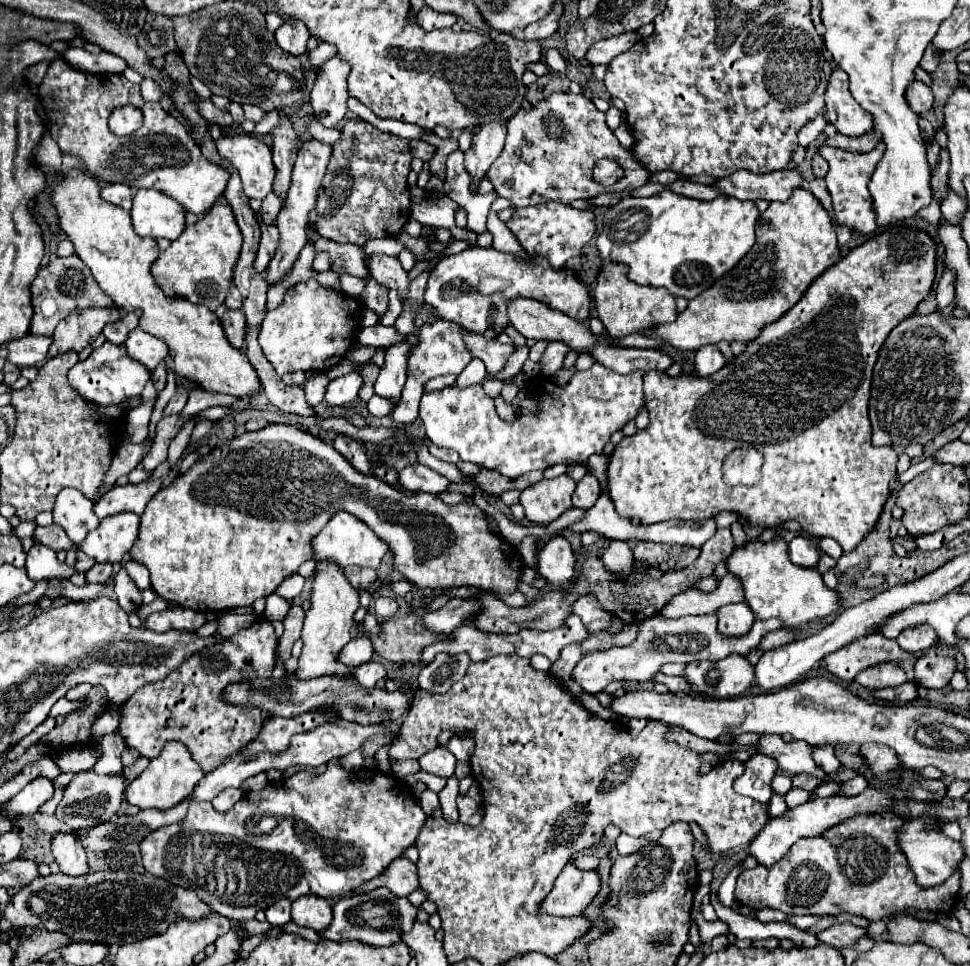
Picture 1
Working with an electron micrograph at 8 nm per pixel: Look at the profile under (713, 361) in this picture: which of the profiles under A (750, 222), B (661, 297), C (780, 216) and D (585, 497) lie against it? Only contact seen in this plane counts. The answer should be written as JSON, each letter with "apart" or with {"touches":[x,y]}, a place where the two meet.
{"A":"apart","B":"apart","C":{"touches":[706,345]},"D":"apart"}

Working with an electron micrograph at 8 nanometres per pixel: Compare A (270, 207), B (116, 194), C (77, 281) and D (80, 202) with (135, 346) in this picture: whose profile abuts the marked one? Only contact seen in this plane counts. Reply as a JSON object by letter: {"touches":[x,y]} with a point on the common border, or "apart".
{"A":"apart","B":"apart","C":"apart","D":{"touches":[156,337]}}

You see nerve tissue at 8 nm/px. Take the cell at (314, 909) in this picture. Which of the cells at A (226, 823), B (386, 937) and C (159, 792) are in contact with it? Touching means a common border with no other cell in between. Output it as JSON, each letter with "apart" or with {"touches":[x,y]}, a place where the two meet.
{"A":{"touches":[311,894]},"B":{"touches":[331,920]},"C":"apart"}

